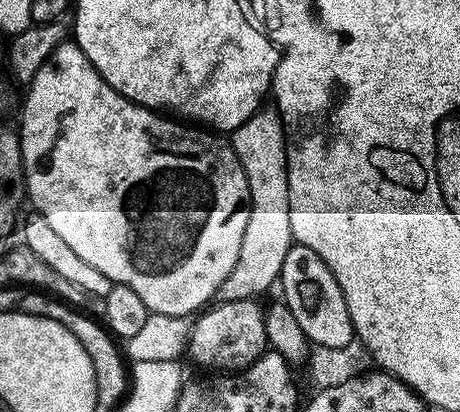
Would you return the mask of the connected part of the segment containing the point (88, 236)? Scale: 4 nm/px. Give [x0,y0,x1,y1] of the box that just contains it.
[18,39,250,318]

